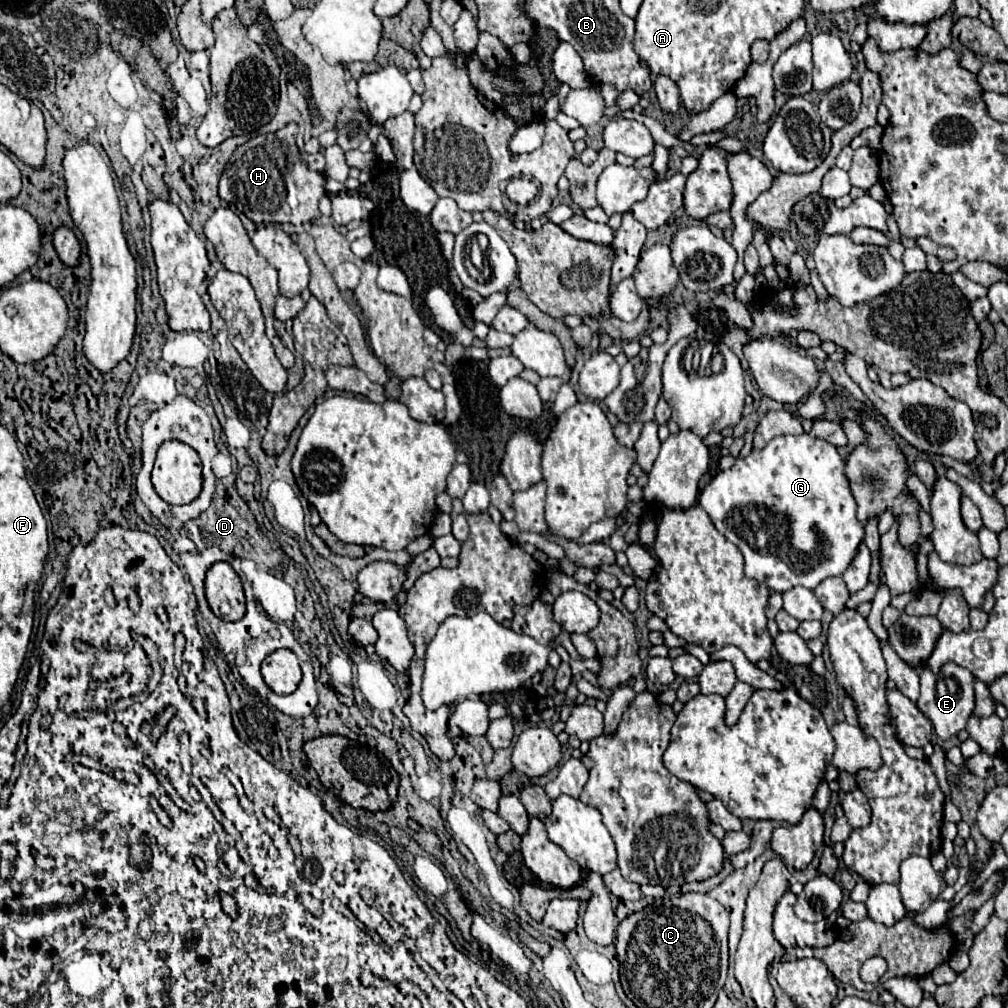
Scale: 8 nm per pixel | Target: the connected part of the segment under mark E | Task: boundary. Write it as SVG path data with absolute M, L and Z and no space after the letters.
M947 663L937 675L931 671L921 671L921 695L917 699L919 711L931 719L933 729L939 739L951 739L955 737L961 729L965 729L969 717L973 715L975 709L975 693L973 693L973 675L969 669L959 667L955 663Z

